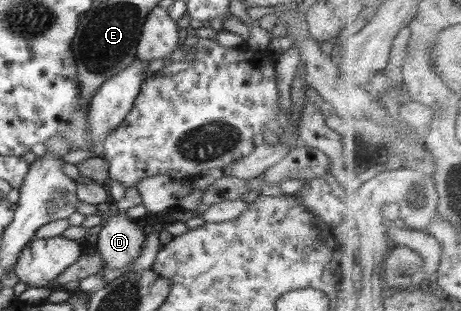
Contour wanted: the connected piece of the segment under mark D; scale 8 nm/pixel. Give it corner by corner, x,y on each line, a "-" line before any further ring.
109,211
103,216
104,227
94,238
103,257
104,270
121,269
141,255
147,228
130,219
125,211

